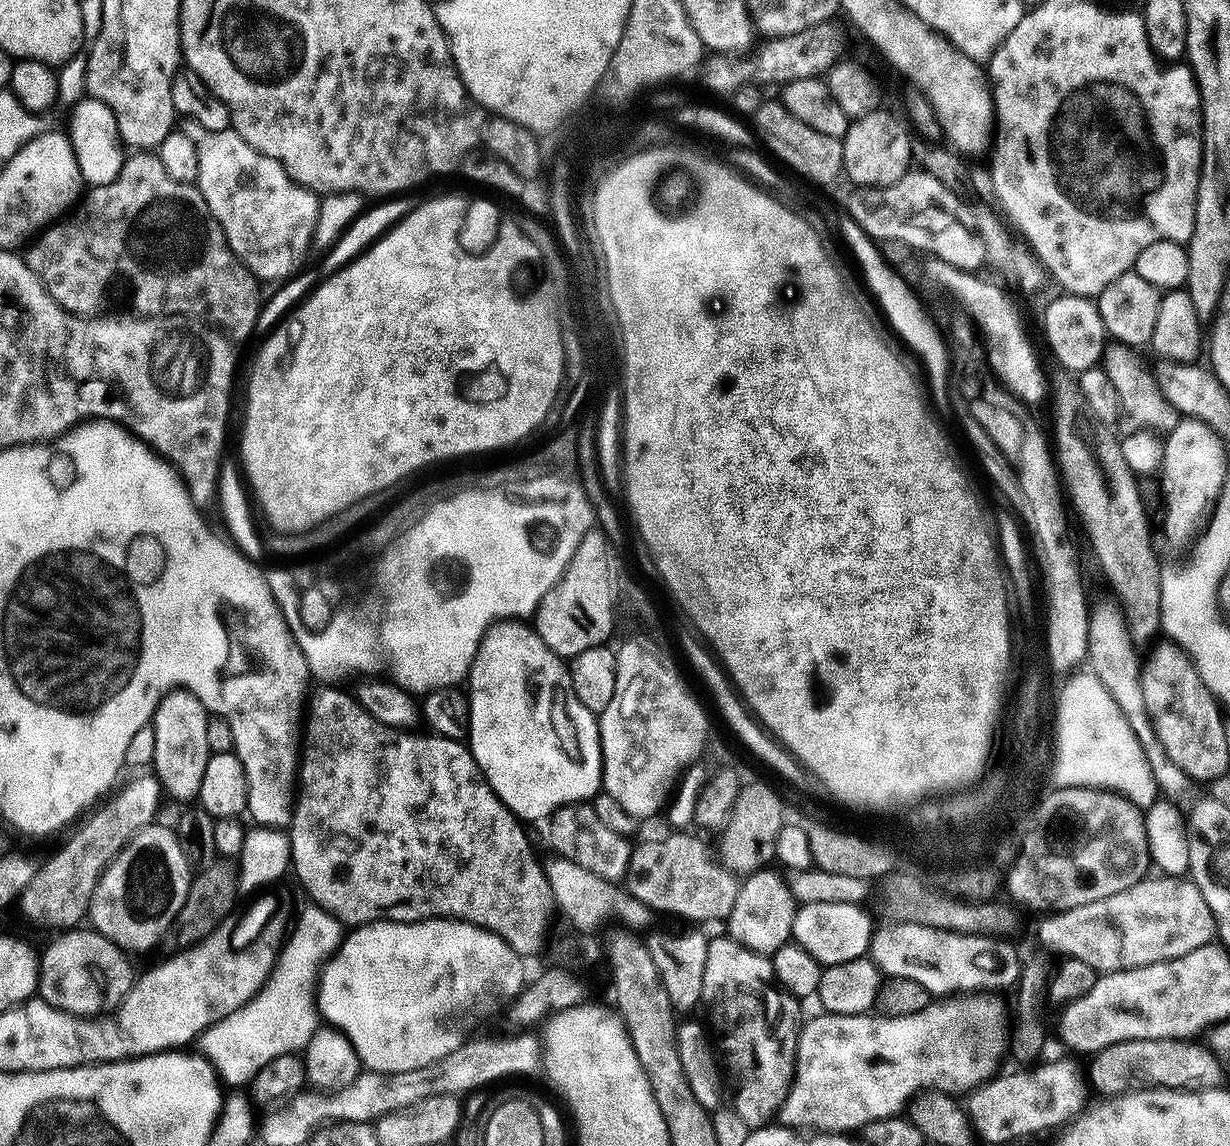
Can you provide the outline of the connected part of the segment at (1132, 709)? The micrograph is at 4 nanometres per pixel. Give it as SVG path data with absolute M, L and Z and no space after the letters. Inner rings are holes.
M1115 615L1108 616L1105 620L1093 619L1091 621L1088 630L1088 638L1091 643L1088 645L1087 663L1090 665L1090 671L1102 682L1102 686L1106 686L1110 698L1114 698L1114 702L1118 702L1118 710L1122 710L1126 722L1130 722L1130 730L1134 730L1134 738L1138 738L1138 742L1146 754L1146 762L1154 774L1157 789L1169 801L1179 802L1178 800L1182 799L1191 788L1194 788L1193 781L1189 780L1181 768L1174 766L1174 762L1170 762L1166 750L1162 750L1162 742L1158 742L1158 734L1154 730L1152 719L1148 716L1142 694L1142 682L1140 681L1142 660L1140 662L1136 657L1137 645L1133 644L1132 639L1128 637L1128 628L1124 625L1123 615Z

